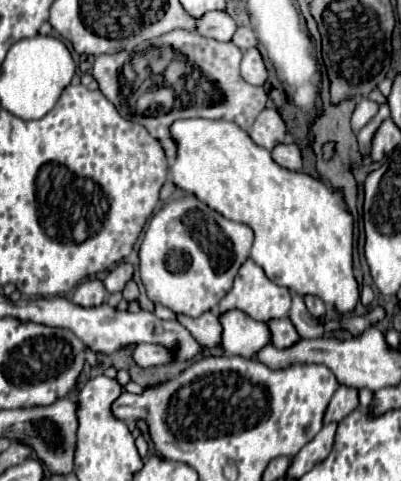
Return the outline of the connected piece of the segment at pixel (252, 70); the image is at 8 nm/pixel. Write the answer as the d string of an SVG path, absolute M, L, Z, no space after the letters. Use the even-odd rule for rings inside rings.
M247 49L241 61L241 77L251 85L263 85L267 81L267 69L257 49Z

